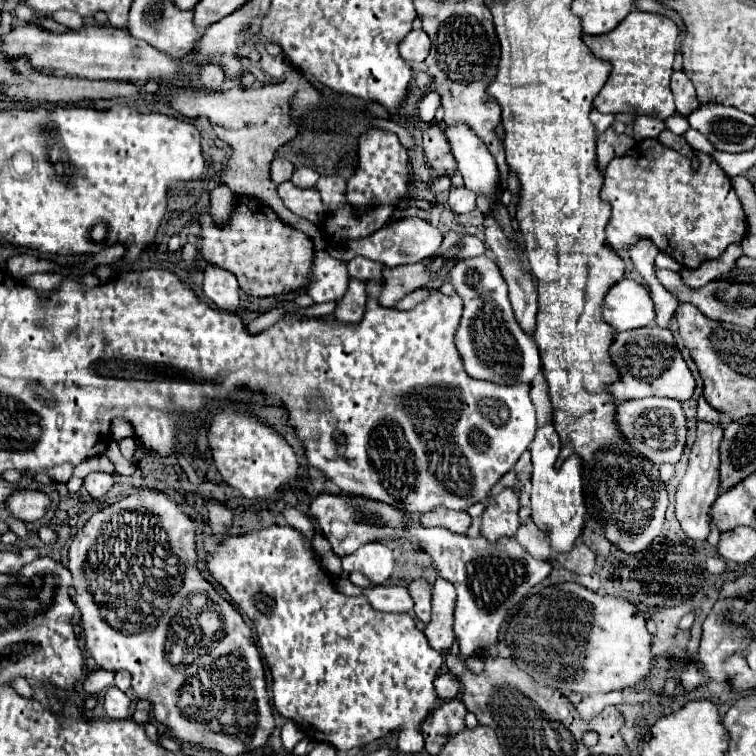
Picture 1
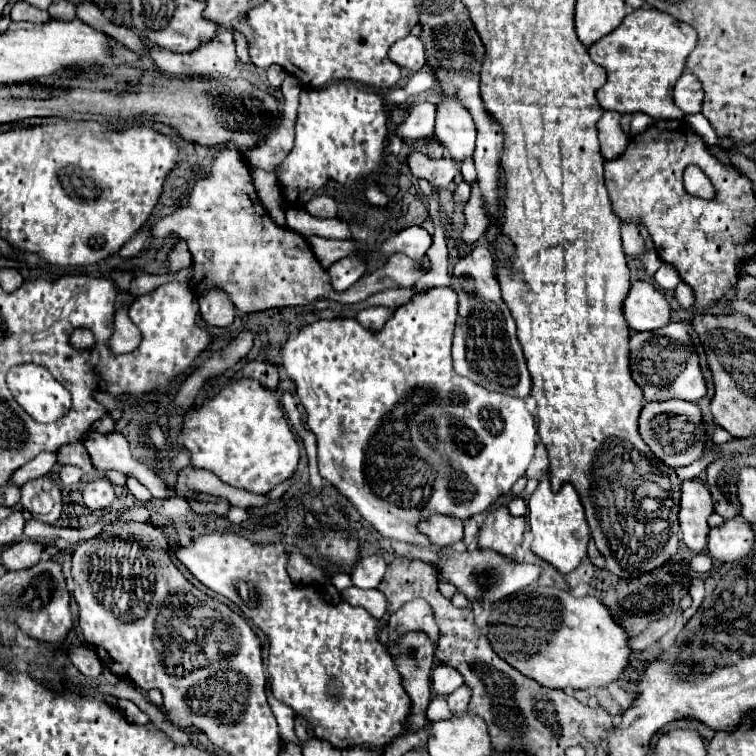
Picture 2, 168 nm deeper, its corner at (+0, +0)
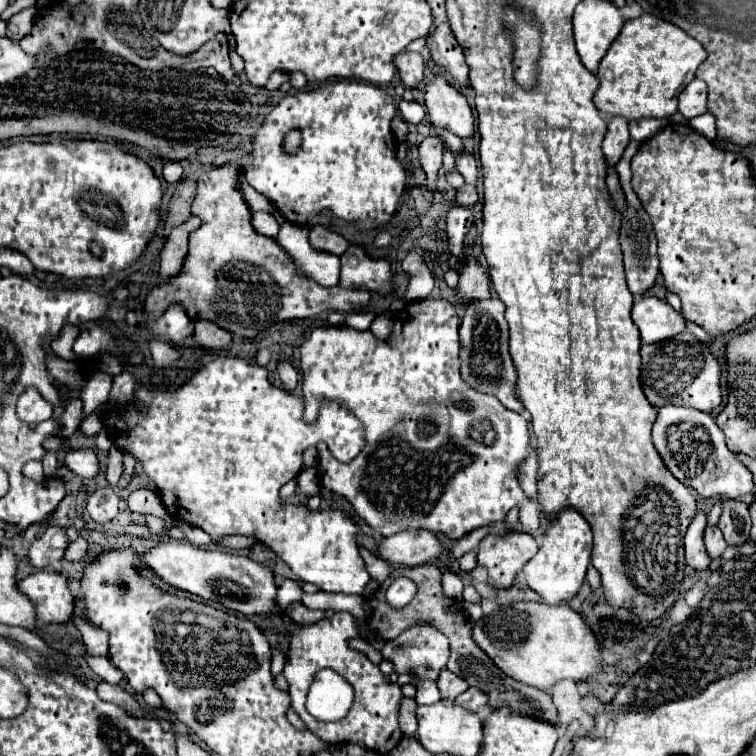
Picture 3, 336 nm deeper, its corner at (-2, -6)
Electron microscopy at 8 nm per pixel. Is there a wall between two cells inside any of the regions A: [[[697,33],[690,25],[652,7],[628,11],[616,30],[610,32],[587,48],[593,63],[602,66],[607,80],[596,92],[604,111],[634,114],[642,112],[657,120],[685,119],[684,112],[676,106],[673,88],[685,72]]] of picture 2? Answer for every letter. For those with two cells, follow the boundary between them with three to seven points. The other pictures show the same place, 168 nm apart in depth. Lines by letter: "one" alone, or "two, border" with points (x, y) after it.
A: one

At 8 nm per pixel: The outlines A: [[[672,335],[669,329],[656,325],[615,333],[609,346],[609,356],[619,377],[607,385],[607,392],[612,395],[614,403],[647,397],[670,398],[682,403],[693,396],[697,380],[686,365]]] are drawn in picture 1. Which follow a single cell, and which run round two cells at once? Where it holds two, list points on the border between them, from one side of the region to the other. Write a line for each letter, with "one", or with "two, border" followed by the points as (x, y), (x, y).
A: one

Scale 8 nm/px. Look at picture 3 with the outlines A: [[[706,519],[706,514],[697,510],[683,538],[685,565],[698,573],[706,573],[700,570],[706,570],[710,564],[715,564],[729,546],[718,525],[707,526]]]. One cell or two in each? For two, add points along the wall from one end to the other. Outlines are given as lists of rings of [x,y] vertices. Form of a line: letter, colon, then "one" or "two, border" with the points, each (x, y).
A: two, border (707, 526), (703, 531), (702, 540), (706, 553), (715, 560)

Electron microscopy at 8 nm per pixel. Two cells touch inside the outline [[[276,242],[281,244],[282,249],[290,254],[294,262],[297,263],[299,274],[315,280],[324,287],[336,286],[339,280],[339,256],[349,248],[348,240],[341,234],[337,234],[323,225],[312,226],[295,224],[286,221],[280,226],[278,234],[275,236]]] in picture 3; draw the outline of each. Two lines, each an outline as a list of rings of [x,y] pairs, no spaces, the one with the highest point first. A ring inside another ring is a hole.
[[[286,221],[275,236],[276,242],[297,263],[299,274],[324,287],[336,286],[339,280],[339,256],[313,248],[307,225]]]
[[[323,225],[309,227],[309,241],[313,248],[340,256],[349,248],[348,240]]]

